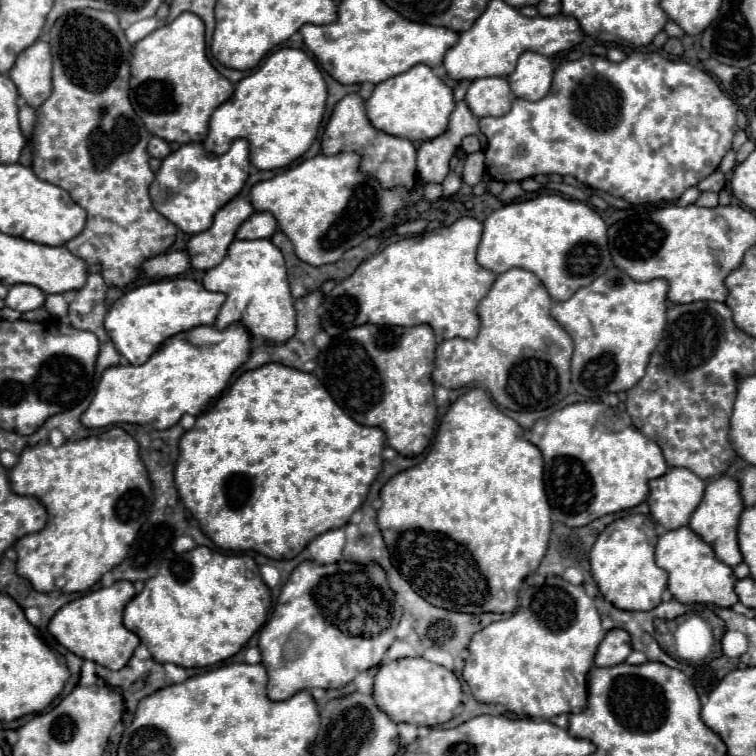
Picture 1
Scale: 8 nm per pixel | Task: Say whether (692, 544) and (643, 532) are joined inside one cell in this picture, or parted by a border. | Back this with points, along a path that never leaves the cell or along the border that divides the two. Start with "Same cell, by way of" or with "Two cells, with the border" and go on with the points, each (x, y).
Two cells, with the border (659, 537), (655, 548), (655, 562), (658, 564), (658, 567), (661, 567), (668, 573), (666, 593)

